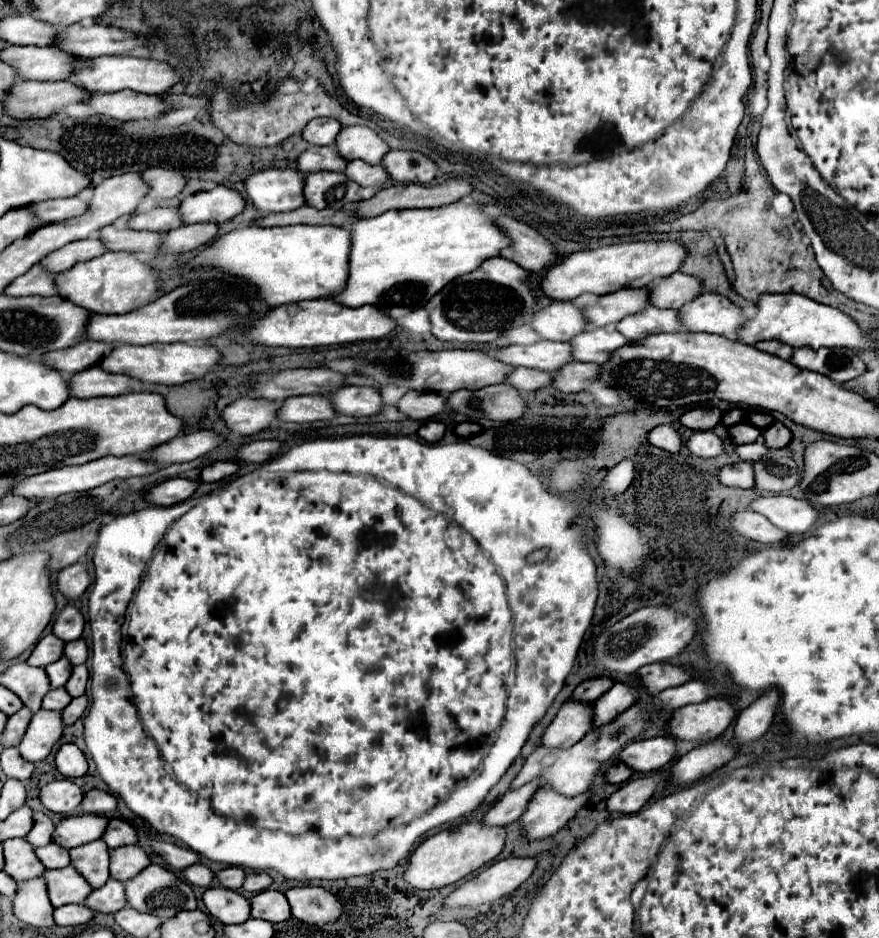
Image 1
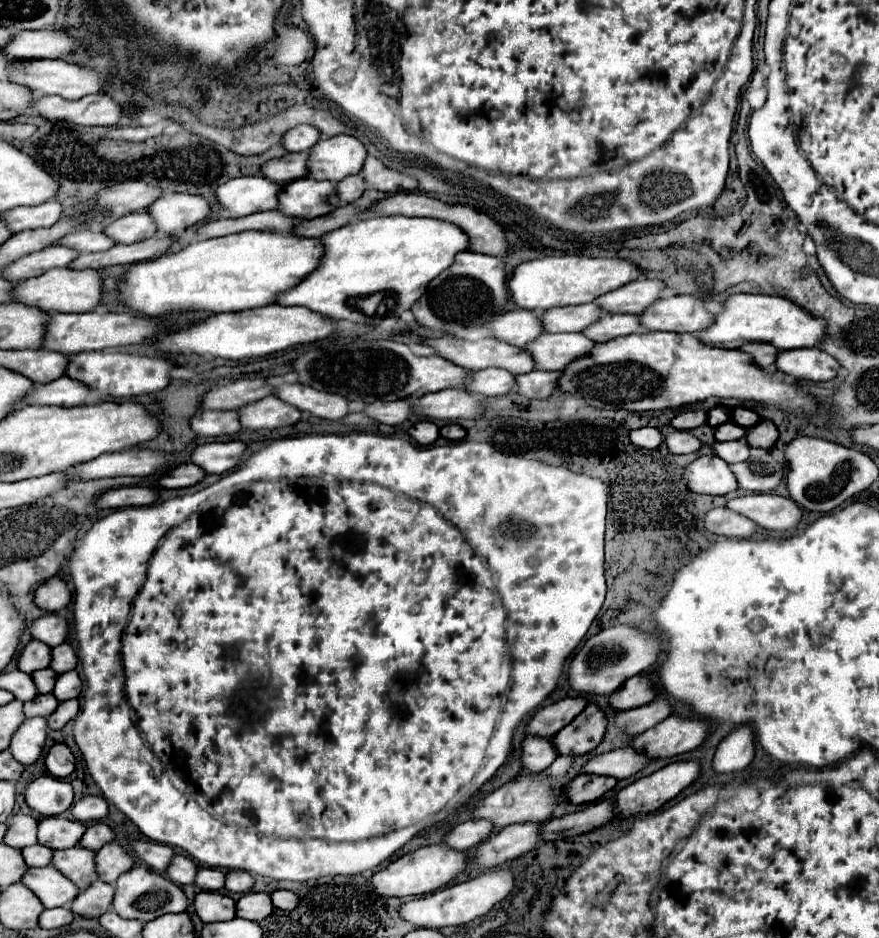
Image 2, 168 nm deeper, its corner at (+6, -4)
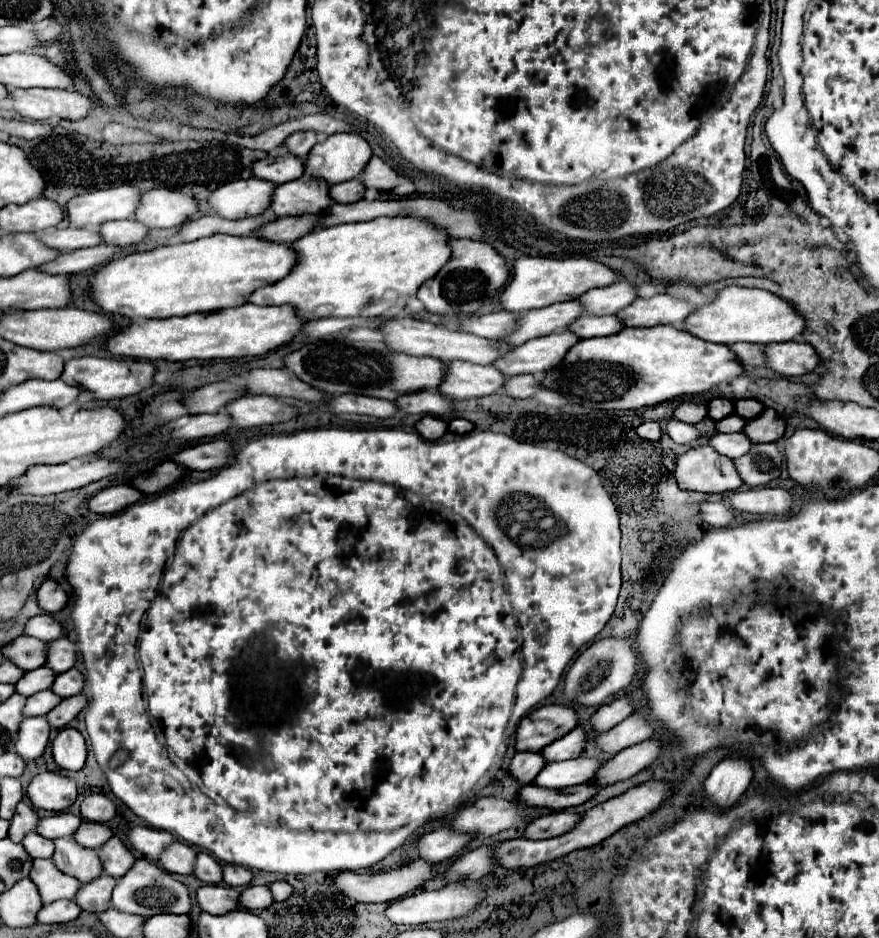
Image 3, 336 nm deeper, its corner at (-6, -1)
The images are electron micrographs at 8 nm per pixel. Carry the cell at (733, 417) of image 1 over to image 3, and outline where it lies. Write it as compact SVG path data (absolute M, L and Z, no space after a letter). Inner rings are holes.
M714 398L710 404L710 418L712 420L722 420L722 418L726 418L726 416L730 416L732 412L734 412L734 404L732 404L732 400L728 400L728 398Z

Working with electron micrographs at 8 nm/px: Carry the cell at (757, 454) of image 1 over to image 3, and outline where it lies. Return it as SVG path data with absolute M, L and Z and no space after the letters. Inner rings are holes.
M744 432L738 434L714 434L712 440L708 442L718 454L724 454L728 458L740 458L746 452L750 452L752 442L748 440L748 436Z

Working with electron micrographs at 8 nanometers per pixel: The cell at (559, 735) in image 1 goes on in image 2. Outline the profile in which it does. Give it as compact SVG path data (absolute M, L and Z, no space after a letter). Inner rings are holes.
M526 737L522 741L522 767L530 767L530 771L544 771L556 759L556 749L550 737Z

